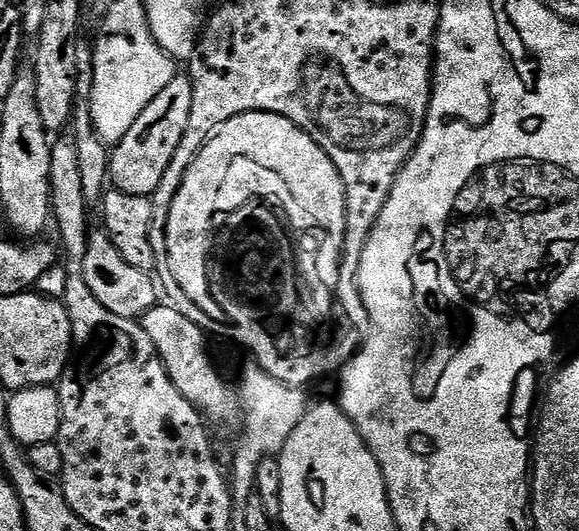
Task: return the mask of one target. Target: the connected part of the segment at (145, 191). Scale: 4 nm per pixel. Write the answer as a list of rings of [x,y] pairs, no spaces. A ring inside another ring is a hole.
[[[178,76],[139,112],[135,124],[121,137],[120,142],[112,147],[111,157],[109,160],[109,178],[116,189],[121,190],[124,194],[134,194],[135,196],[152,196],[159,188],[171,160],[175,156],[175,148],[179,148],[179,140],[189,127],[189,117],[191,116],[191,100],[193,99],[193,85],[188,76]]]

